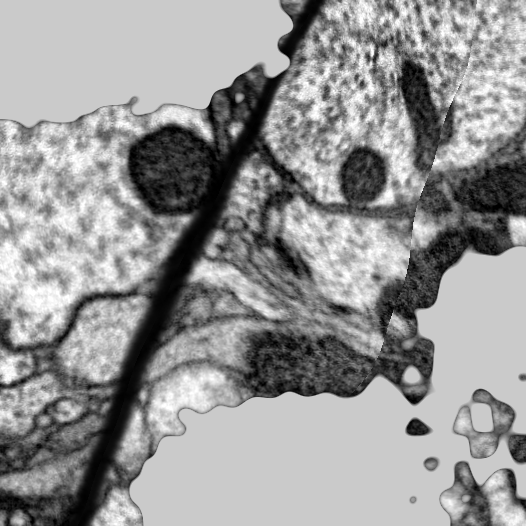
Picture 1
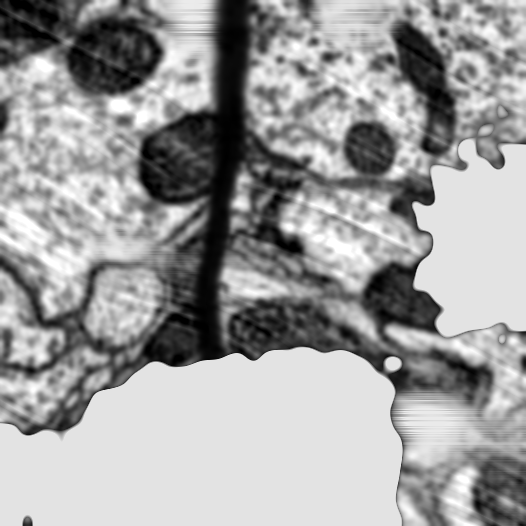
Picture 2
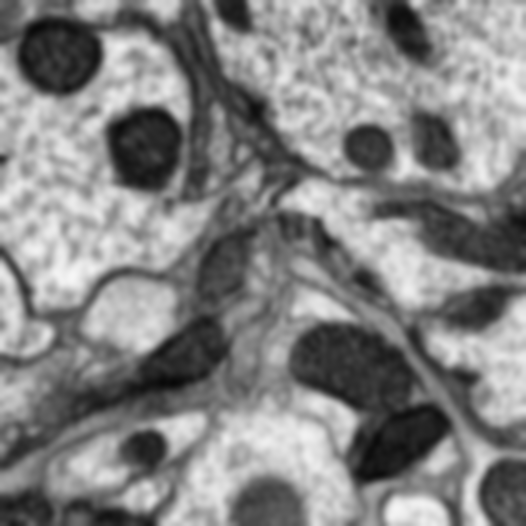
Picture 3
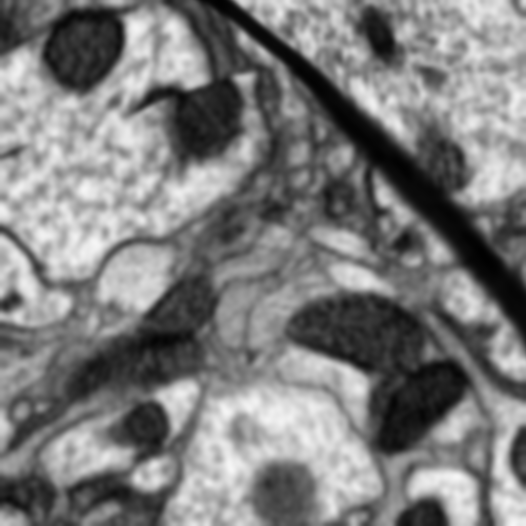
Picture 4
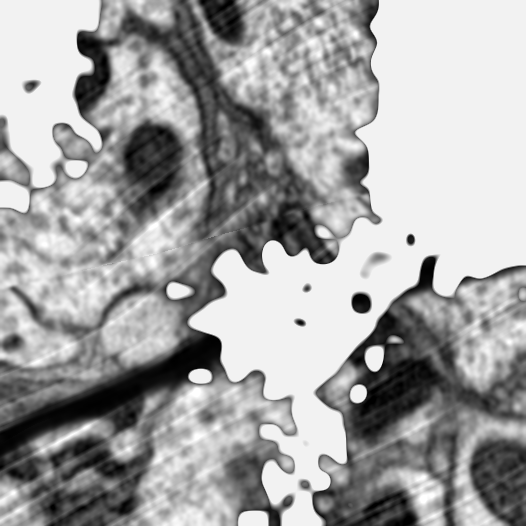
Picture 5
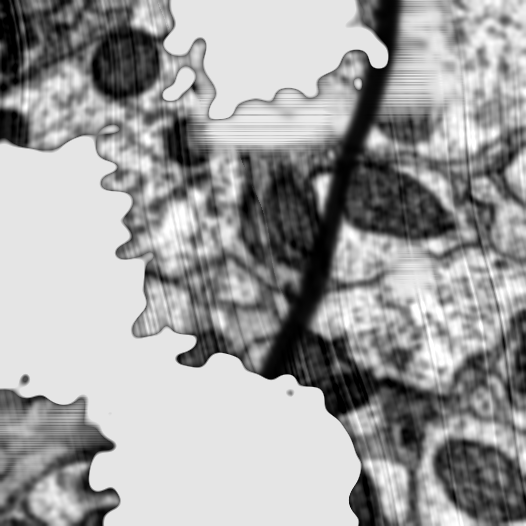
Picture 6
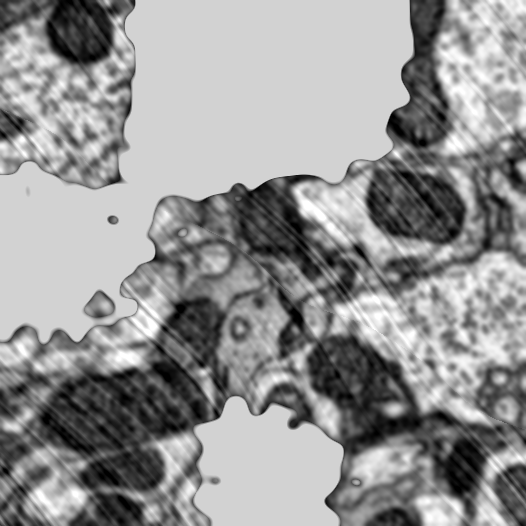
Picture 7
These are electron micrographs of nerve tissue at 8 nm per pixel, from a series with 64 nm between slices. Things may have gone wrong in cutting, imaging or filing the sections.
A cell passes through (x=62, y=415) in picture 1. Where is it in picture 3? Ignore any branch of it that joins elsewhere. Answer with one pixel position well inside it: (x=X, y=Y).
(x=97, y=369)

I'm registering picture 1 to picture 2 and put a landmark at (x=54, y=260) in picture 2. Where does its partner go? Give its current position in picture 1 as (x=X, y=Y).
(x=37, y=294)

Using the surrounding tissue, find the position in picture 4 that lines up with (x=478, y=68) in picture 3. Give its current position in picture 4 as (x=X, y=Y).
(x=497, y=100)

